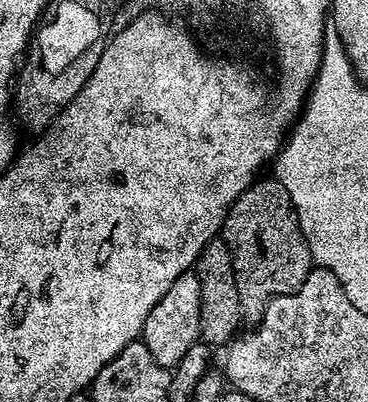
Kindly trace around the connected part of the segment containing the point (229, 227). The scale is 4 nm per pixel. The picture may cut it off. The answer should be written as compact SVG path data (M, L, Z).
M276 178L261 179L254 179L249 189L231 205L223 225L223 238L233 251L233 269L237 279L241 310L246 317L253 316L252 318L260 317L273 297L281 296L285 292L294 292L315 267L309 241L303 234L297 211L293 209L287 190Z

